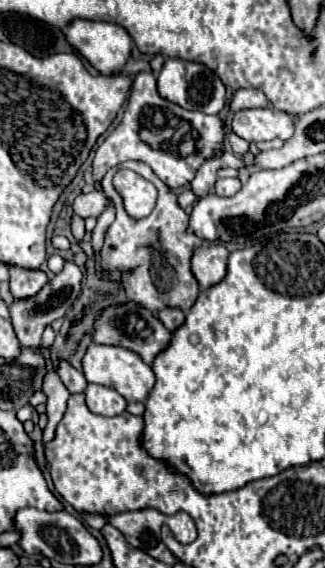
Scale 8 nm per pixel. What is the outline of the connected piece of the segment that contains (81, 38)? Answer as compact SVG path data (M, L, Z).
M77 18L69 22L65 38L101 74L121 72L131 56L131 38L119 24Z

